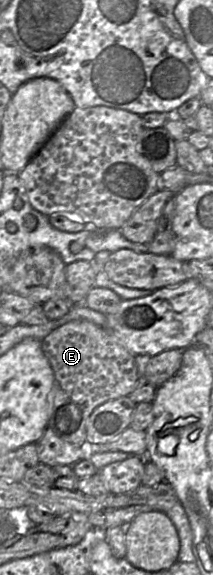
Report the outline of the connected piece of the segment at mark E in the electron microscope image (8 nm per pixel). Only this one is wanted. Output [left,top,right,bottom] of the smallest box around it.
[41,320,139,446]

